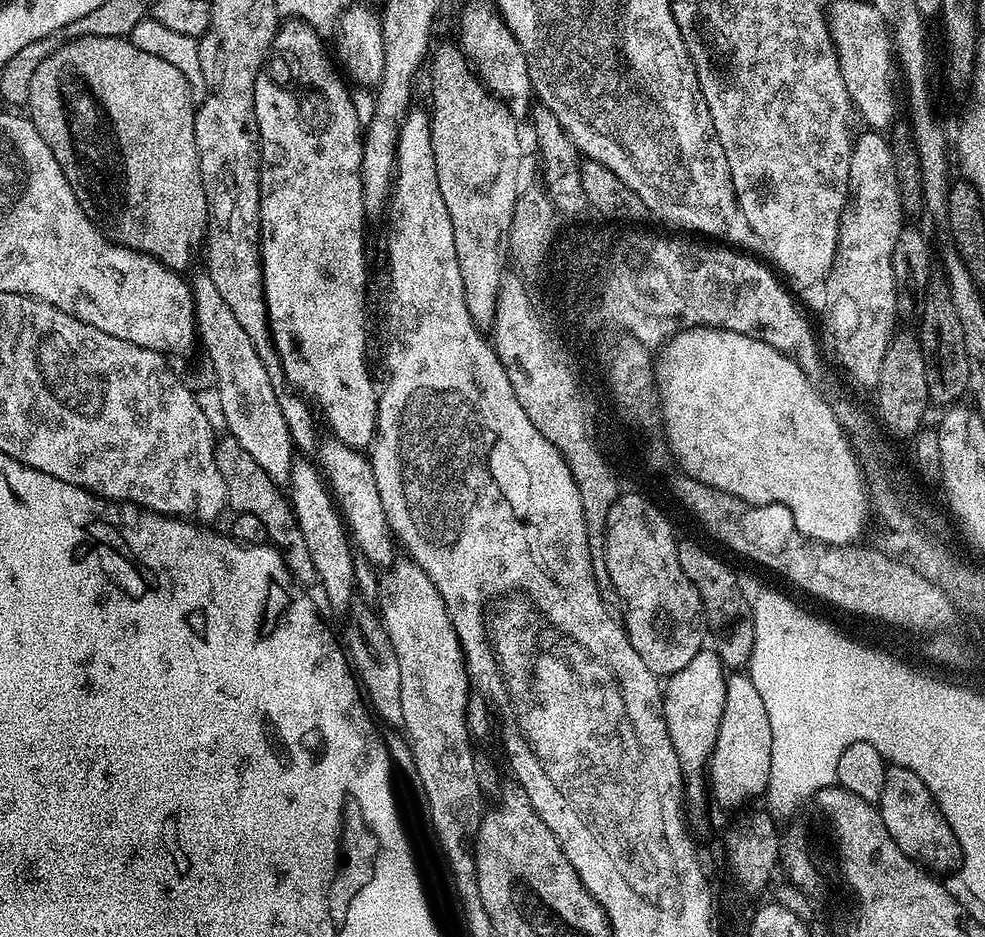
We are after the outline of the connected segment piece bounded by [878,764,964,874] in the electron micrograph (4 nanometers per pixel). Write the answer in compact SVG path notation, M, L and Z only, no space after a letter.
M897 764L886 768L878 807L890 838L898 842L898 850L902 850L902 854L933 874L952 872L955 868L957 871L961 867L964 855L958 846L958 836L954 834L954 830L950 830L946 818L932 799L926 782L922 782L922 778L918 778L914 770Z

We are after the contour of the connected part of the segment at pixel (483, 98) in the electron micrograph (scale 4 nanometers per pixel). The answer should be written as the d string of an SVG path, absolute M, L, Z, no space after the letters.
M459 43L435 45L430 66L431 62L430 142L434 146L438 190L442 190L442 202L446 202L450 226L454 226L454 254L458 254L466 308L476 327L488 330L496 317L496 299L501 299L506 284L504 267L510 264L508 235L520 188L520 163L524 160L519 123L480 81Z

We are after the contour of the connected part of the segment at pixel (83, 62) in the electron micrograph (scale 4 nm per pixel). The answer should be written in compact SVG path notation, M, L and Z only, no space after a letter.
M78 36L61 43L44 61L34 70L28 87L27 115L38 130L42 142L50 146L50 154L62 166L62 174L66 174L66 182L70 182L70 190L74 190L74 198L82 206L82 210L92 219L94 226L107 240L122 245L135 252L153 256L170 270L181 274L187 273L192 259L198 249L205 243L207 230L207 202L206 190L203 189L202 174L199 173L199 152L195 145L195 116L197 101L192 99L190 86L186 78L170 62L162 58L154 58L154 54L146 54L146 50L138 50L131 39L122 36Z

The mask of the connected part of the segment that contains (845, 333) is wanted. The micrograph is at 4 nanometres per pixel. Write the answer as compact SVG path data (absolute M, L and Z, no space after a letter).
M864 130L855 137L850 158L850 203L840 220L840 237L836 247L836 263L829 273L828 287L828 336L832 339L832 352L836 360L868 390L880 382L882 358L886 358L888 343L897 331L896 278L894 276L894 242L906 224L904 203L900 197L900 183L896 173L896 153L883 131Z

